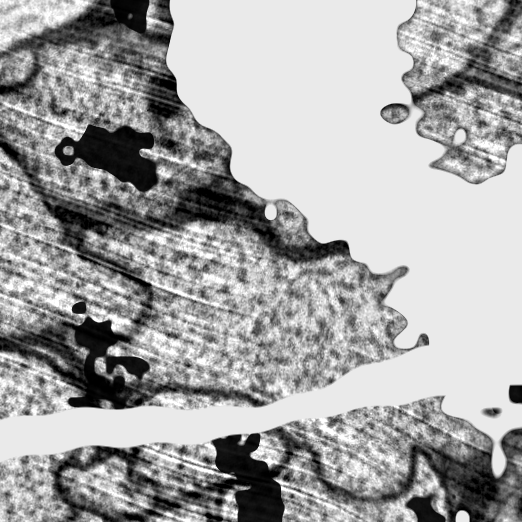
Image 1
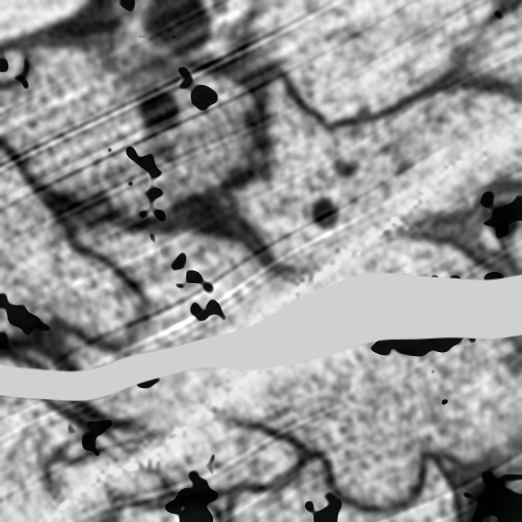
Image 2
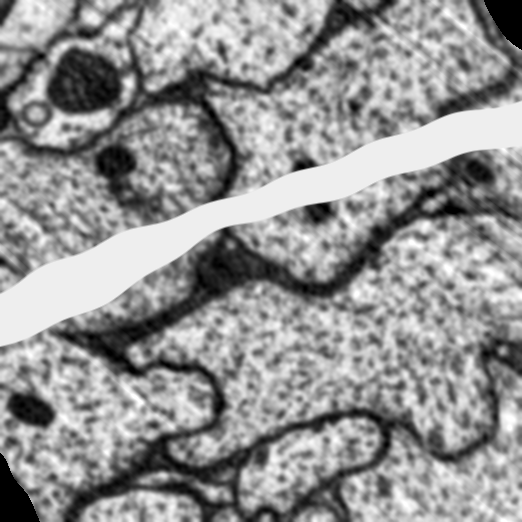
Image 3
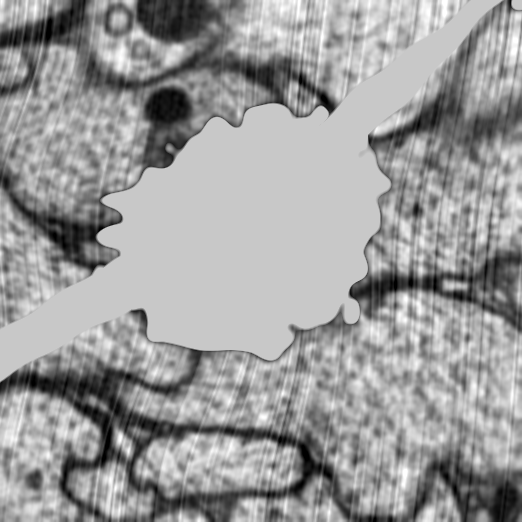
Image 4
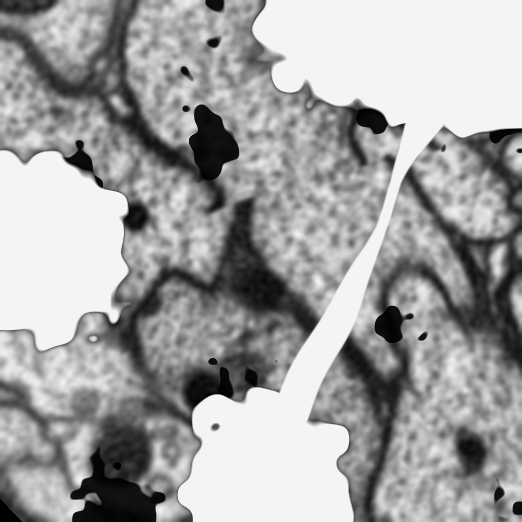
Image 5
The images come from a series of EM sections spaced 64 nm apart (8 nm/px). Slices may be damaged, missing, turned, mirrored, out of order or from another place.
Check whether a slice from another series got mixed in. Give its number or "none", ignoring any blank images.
none

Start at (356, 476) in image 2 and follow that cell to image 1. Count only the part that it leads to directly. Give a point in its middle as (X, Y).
(347, 344)

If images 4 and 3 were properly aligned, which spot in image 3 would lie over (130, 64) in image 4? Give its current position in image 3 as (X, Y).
(64, 139)

